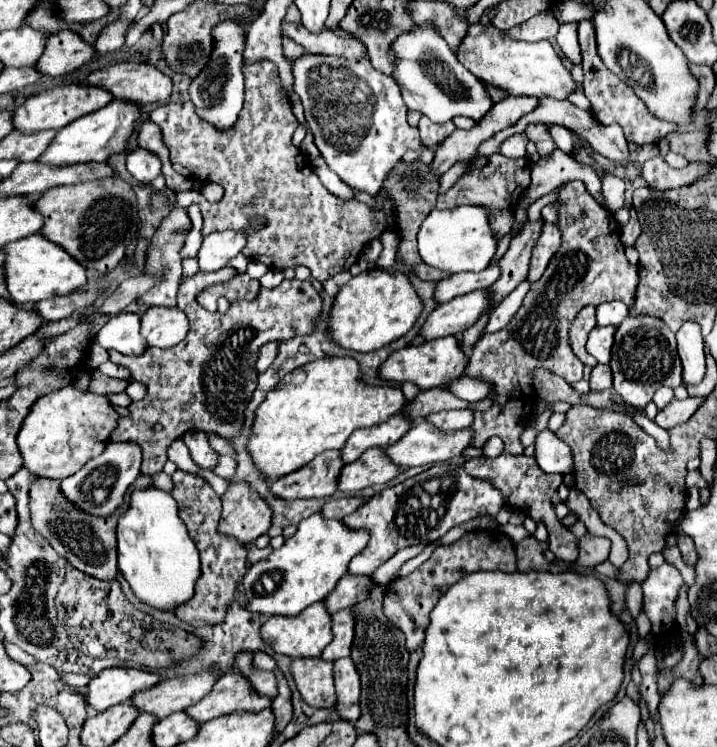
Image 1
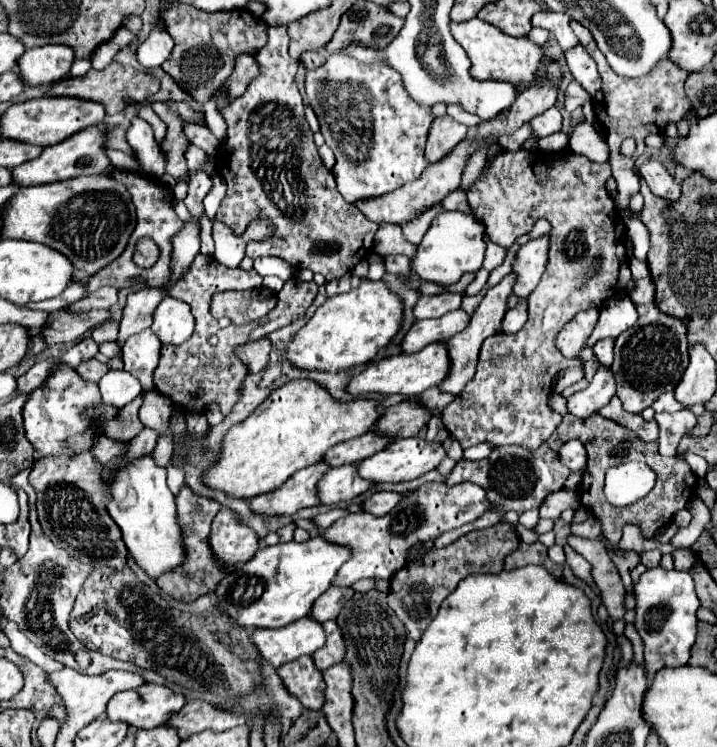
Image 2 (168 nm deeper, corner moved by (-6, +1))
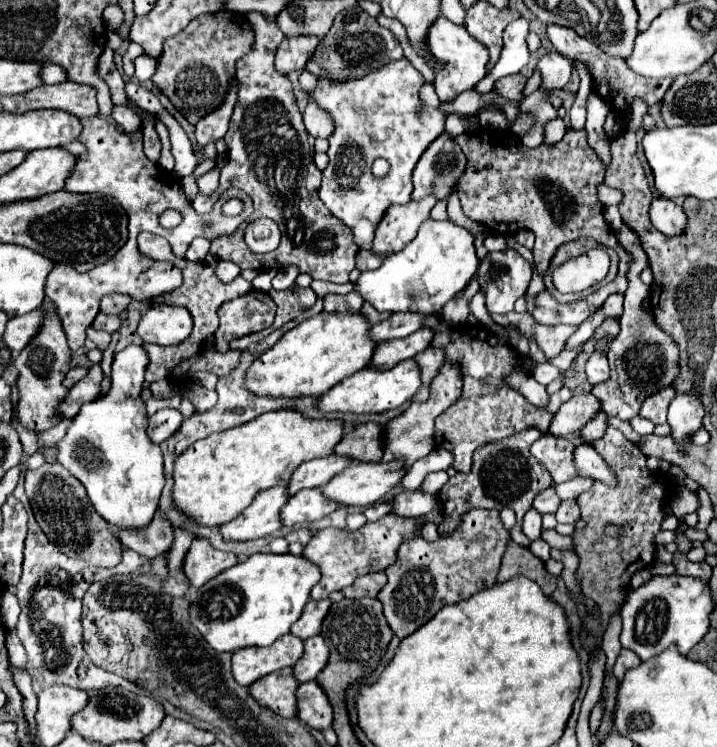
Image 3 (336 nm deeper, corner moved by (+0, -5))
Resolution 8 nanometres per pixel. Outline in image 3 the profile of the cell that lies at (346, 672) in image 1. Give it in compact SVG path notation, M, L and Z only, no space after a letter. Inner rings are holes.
M316 681L302 683L298 687L298 719L302 719L308 727L314 729L328 729L334 719L332 705L328 703L328 697L324 695L324 689Z

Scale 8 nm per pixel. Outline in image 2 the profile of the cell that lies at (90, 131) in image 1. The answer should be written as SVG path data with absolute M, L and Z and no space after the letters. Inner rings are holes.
M102 127L86 129L86 133L74 133L74 137L68 137L66 141L62 141L58 145L50 145L50 149L42 149L42 153L36 159L14 167L12 169L12 183L20 185L20 187L28 187L28 185L64 181L64 179L72 179L78 175L104 173L110 167L110 161L102 151L104 145L106 145L106 133Z

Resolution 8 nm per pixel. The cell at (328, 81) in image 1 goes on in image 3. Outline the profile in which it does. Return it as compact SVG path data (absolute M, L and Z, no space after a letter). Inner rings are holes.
M398 59L386 63L380 71L372 71L360 79L332 83L328 79L318 79L316 87L310 91L312 101L320 105L334 121L334 133L328 137L330 163L322 171L322 187L318 191L322 203L330 209L332 215L342 219L354 233L356 245L360 249L370 249L374 239L374 229L382 219L384 211L394 203L406 203L412 197L412 171L422 155L422 151L444 131L446 117L420 101L420 89L426 83L422 73L414 69L408 59ZM376 159L386 159L390 171L384 177L372 175L372 163Z

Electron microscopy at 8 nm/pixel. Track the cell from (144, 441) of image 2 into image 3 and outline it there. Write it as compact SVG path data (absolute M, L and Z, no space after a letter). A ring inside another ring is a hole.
M160 409L148 419L148 437L152 439L152 443L160 445L162 441L166 441L168 437L172 437L178 431L182 421L184 421L184 417L180 415L180 411Z

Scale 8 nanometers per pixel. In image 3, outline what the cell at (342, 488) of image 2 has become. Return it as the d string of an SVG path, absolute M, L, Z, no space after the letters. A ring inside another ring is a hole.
M314 487L314 489L304 489L298 491L296 495L292 495L288 499L288 503L284 505L282 511L282 525L298 525L304 521L316 521L322 519L324 515L336 511L336 503L328 503L328 499L324 499L320 495L322 489Z

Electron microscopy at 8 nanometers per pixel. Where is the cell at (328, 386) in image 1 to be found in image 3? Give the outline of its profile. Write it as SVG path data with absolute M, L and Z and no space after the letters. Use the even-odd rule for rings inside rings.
M278 409L278 411L262 413L250 423L238 425L234 429L212 433L206 439L190 445L174 461L176 507L182 509L186 515L194 517L202 525L228 523L252 503L256 493L270 489L274 485L286 485L300 463L316 459L316 457L332 455L336 443L340 443L340 439L344 437L344 431L346 431L346 423L342 419L310 419L298 413L296 409Z

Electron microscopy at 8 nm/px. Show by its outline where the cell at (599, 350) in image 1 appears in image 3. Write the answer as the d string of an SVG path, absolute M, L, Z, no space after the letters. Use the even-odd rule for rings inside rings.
M594 351L586 363L586 375L588 375L588 381L592 385L596 383L602 383L610 377L610 369L608 369L608 359L604 353L598 353Z

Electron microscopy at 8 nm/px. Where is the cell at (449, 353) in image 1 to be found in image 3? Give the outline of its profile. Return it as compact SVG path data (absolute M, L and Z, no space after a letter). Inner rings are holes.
M406 359L398 363L396 367L388 371L376 371L374 367L366 367L358 371L356 375L340 381L336 387L332 387L318 403L318 409L324 413L334 413L334 411L352 411L352 413L382 413L388 409L400 407L404 401L412 399L416 391L420 389L422 379L420 379L420 365L416 359Z

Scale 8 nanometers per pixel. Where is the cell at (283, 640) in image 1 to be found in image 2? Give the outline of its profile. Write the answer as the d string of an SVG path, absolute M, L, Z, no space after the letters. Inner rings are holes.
M304 617L282 629L256 629L250 639L260 657L276 669L302 655L312 655L326 641L322 625L312 617Z

